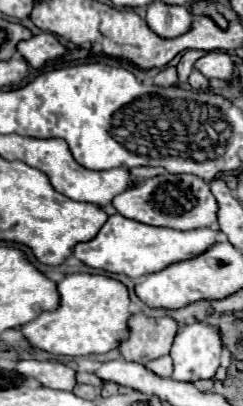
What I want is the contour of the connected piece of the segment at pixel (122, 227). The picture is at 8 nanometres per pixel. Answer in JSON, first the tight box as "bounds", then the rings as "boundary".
{"bounds":[73,214,219,278],"boundary":[[[121,214],[109,216],[109,220],[103,224],[103,230],[91,240],[75,246],[73,256],[85,262],[91,268],[107,270],[113,274],[127,274],[129,278],[139,278],[151,272],[159,272],[175,262],[195,258],[203,252],[207,252],[217,242],[219,230],[215,228],[195,228],[195,230],[173,230],[173,228],[161,228],[161,226],[149,226],[143,222],[129,220]]]}

